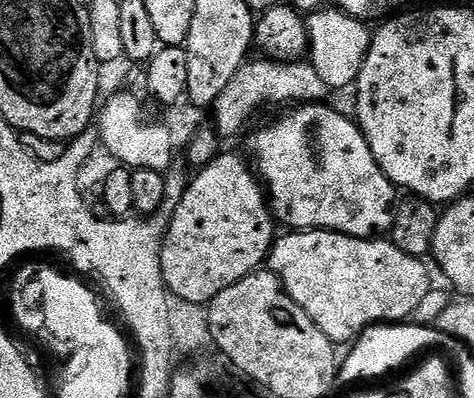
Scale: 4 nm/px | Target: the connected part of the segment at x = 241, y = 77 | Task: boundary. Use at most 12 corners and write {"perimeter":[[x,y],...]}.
{"perimeter":[[250,59],[211,106],[218,137],[264,104],[321,102],[308,62]]}

